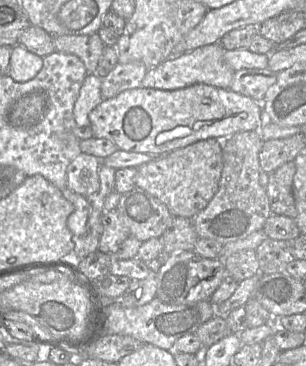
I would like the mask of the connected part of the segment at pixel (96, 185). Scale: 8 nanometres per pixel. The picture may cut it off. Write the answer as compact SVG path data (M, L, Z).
M81 152L67 168L69 189L89 199L97 199L100 189L99 169L101 164L102 160L99 158Z

